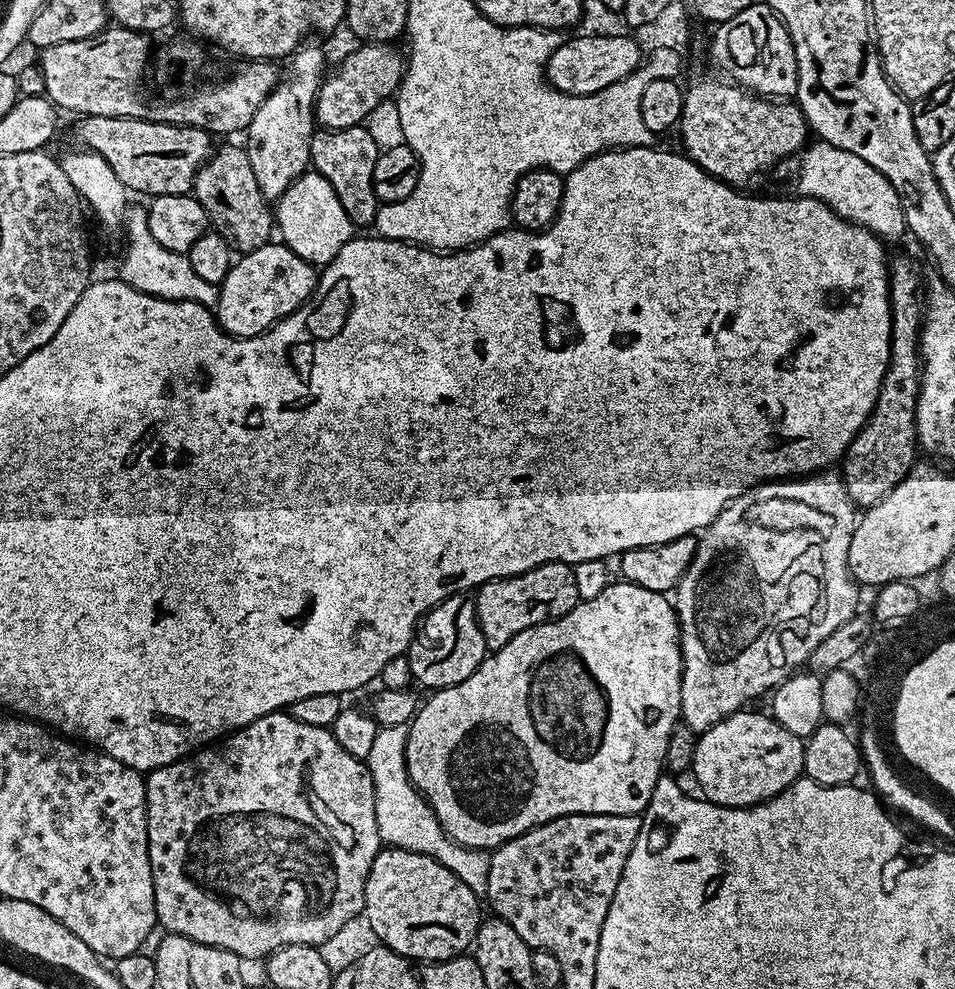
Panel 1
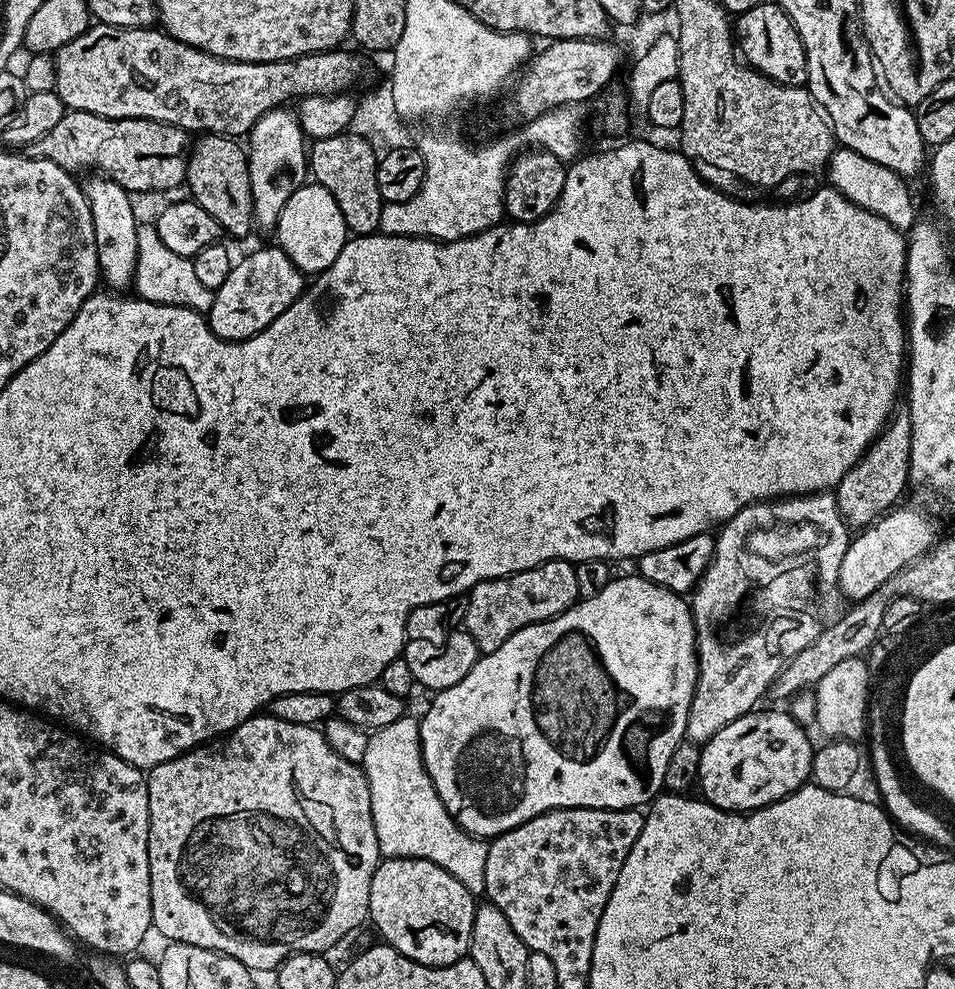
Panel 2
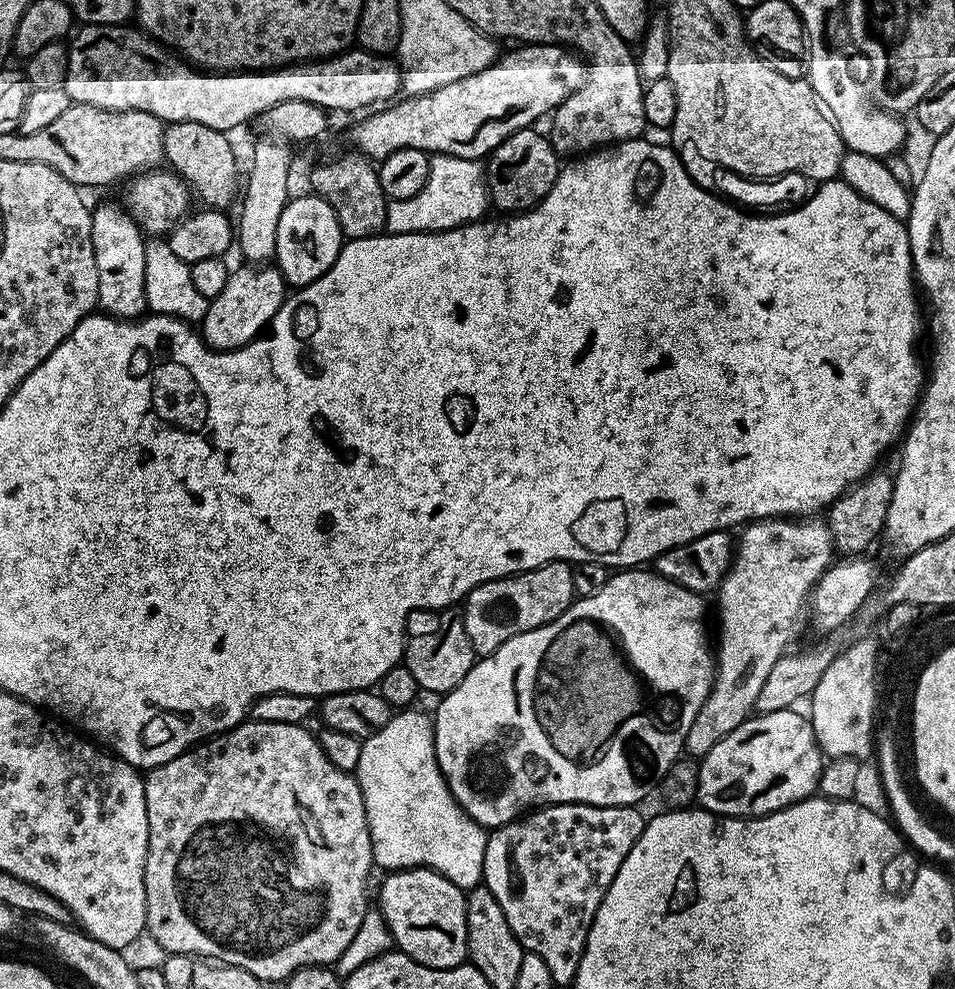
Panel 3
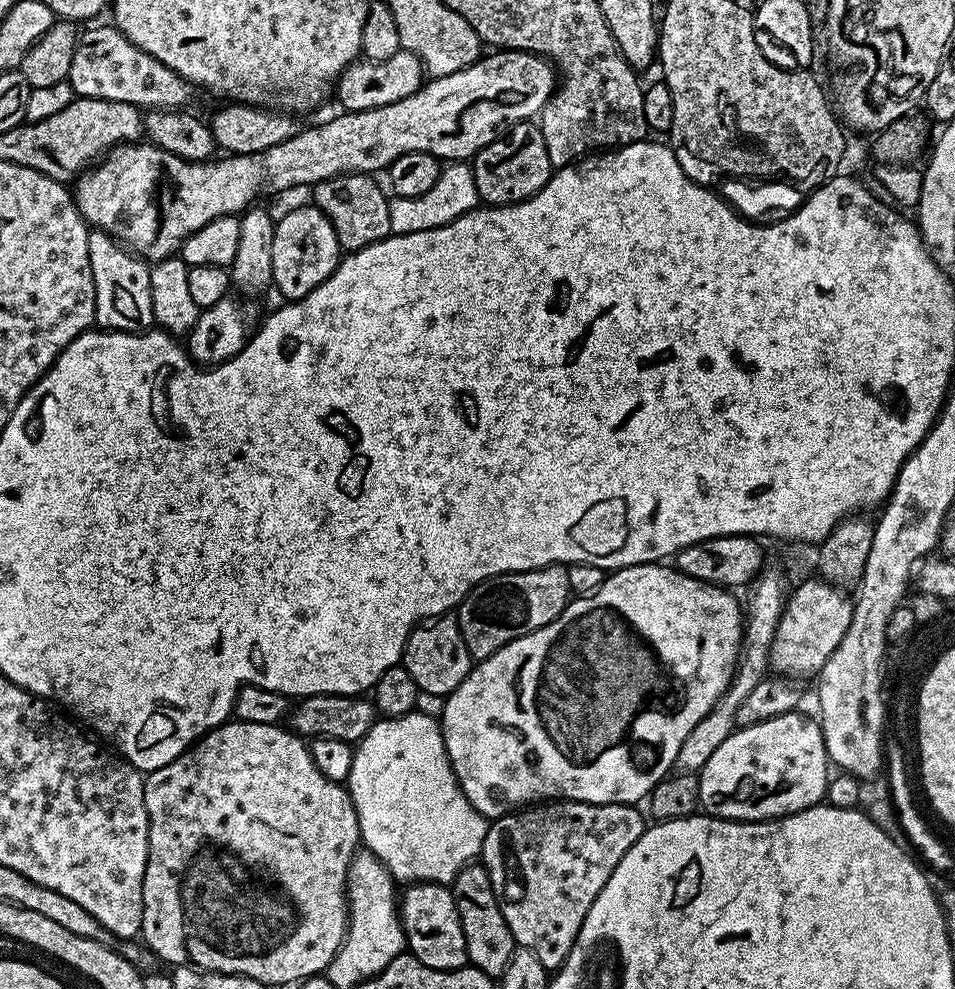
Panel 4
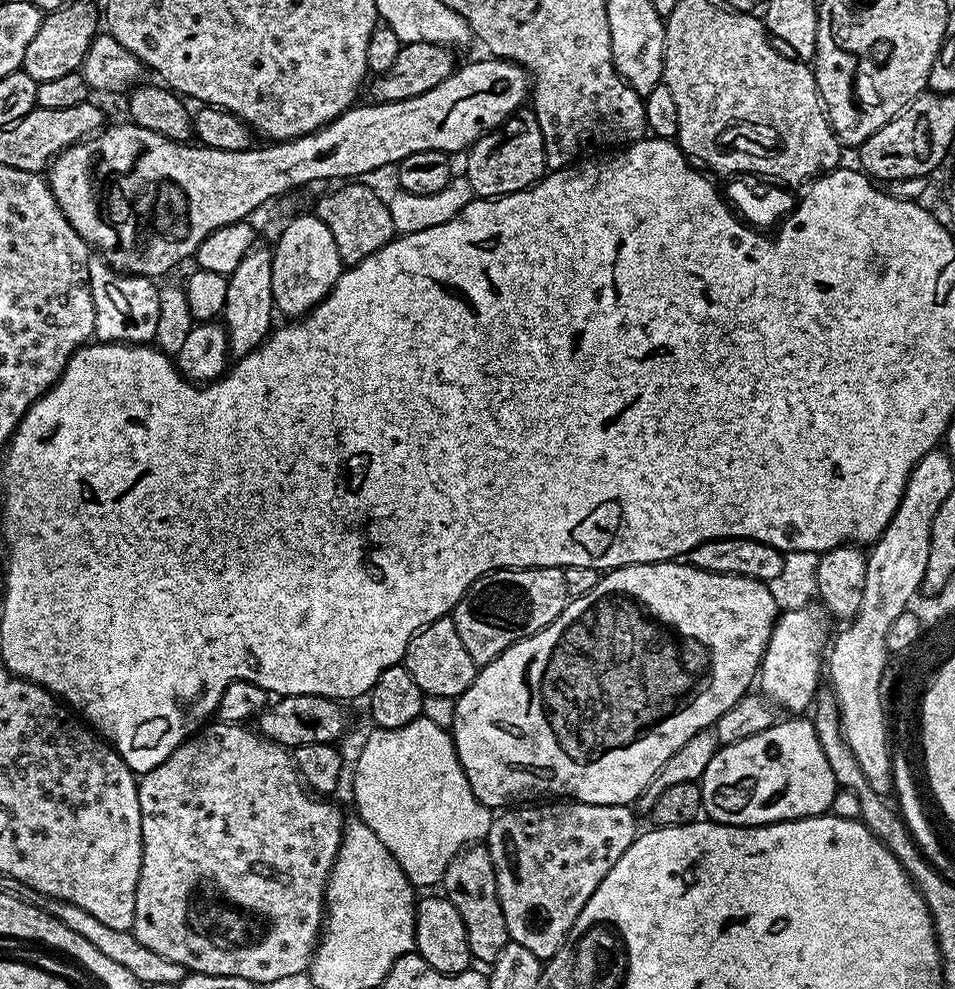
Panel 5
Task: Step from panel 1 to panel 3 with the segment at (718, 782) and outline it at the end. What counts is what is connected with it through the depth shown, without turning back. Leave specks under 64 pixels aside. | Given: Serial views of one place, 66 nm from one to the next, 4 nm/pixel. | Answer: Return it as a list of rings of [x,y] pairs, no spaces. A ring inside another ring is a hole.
[[[787,708],[777,712],[765,712],[753,715],[741,722],[734,731],[726,734],[714,750],[710,750],[699,761],[700,794],[699,807],[715,812],[718,816],[765,816],[808,799],[819,789],[822,753],[816,735],[812,729],[811,719],[800,710]]]

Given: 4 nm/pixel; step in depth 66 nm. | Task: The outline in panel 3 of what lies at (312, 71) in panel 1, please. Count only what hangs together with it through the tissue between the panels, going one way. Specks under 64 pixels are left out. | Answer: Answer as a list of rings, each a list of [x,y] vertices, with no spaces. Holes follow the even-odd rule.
[[[260,138],[257,141],[252,148],[252,165],[246,168],[246,187],[238,204],[238,209],[240,208],[238,248],[240,244],[241,254],[248,259],[245,261],[260,266],[271,261],[268,259],[275,252],[277,255],[278,245],[282,240],[280,219],[290,199],[288,179],[292,176],[293,149],[285,141],[275,138]]]

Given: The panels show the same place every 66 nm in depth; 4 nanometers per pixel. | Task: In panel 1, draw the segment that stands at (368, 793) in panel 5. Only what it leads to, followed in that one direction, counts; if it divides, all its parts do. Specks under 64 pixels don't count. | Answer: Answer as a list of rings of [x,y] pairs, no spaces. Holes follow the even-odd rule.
[[[402,725],[381,727],[374,738],[374,746],[366,761],[368,772],[374,782],[374,810],[378,822],[378,834],[381,845],[390,848],[410,850],[414,854],[429,856],[438,861],[450,874],[454,874],[477,898],[488,895],[488,871],[492,852],[483,848],[467,848],[454,842],[442,830],[434,810],[420,791],[412,785],[406,766],[406,742],[408,741],[407,727]]]

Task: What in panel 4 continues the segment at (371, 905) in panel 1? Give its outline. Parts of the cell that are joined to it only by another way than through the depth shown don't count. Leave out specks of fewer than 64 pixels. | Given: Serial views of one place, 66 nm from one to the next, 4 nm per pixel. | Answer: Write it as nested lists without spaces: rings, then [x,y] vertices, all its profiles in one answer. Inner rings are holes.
[[[413,884],[405,887],[399,897],[398,907],[406,948],[411,955],[418,957],[426,966],[443,972],[453,972],[455,968],[463,968],[468,964],[466,938],[462,934],[462,922],[458,918],[458,906],[454,906],[451,887],[442,884]]]

